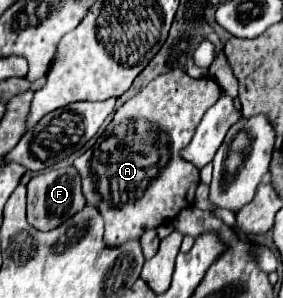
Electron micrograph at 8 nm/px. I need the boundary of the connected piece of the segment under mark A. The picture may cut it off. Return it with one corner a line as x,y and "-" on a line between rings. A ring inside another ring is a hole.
171,69
117,109
115,117
121,119
109,123
99,137
101,141
73,161
83,181
87,205
95,207
105,221
107,247
137,241
145,231
159,223
171,223
185,207
193,205
199,167
183,159
181,151
191,143
205,111
219,95
221,87
215,79
193,79
183,69
-
141,145
149,145
145,153
139,151

